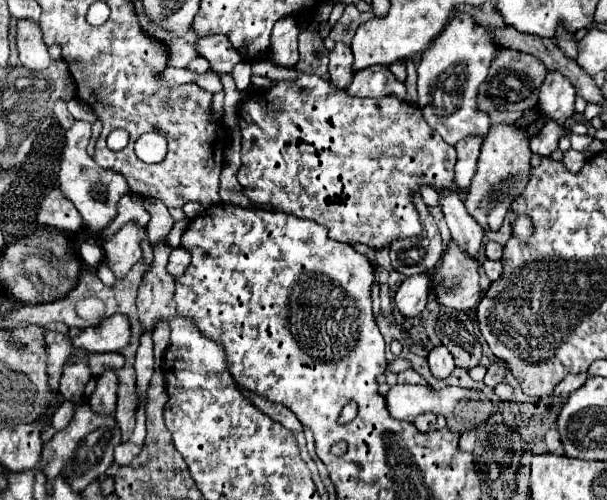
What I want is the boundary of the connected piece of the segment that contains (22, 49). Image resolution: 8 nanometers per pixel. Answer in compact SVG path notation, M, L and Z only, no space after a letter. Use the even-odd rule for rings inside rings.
M18 20L16 48L22 66L28 70L44 70L52 62L48 54L48 46L42 40L42 32L32 20Z

